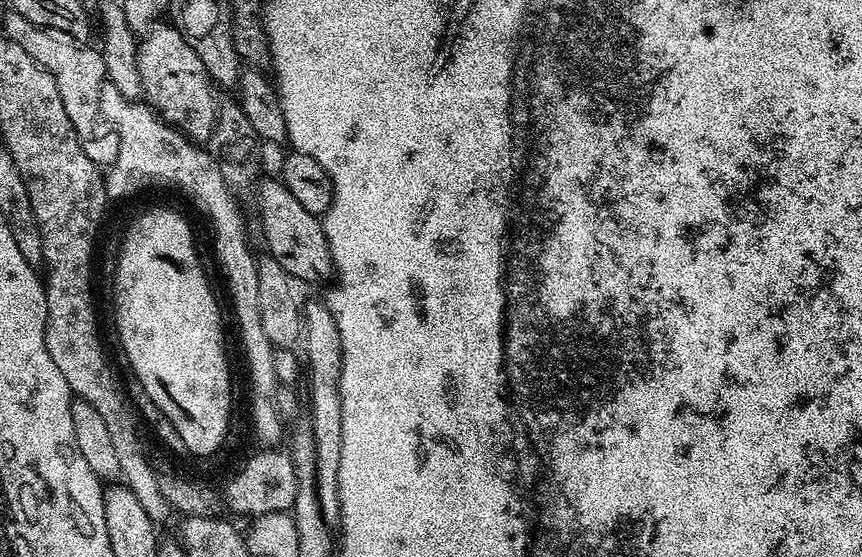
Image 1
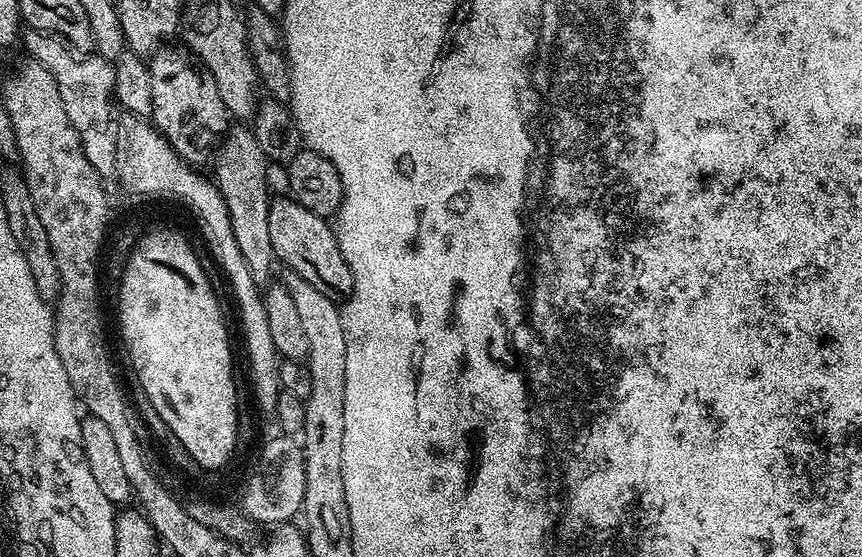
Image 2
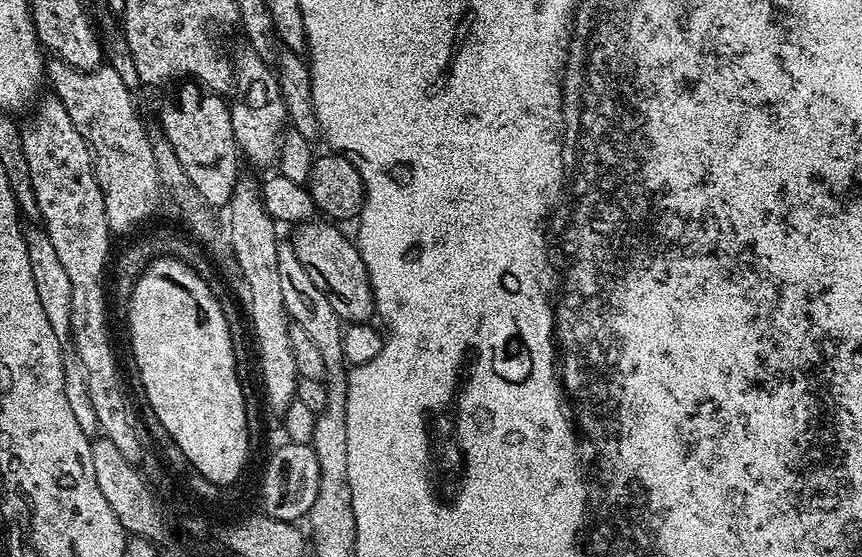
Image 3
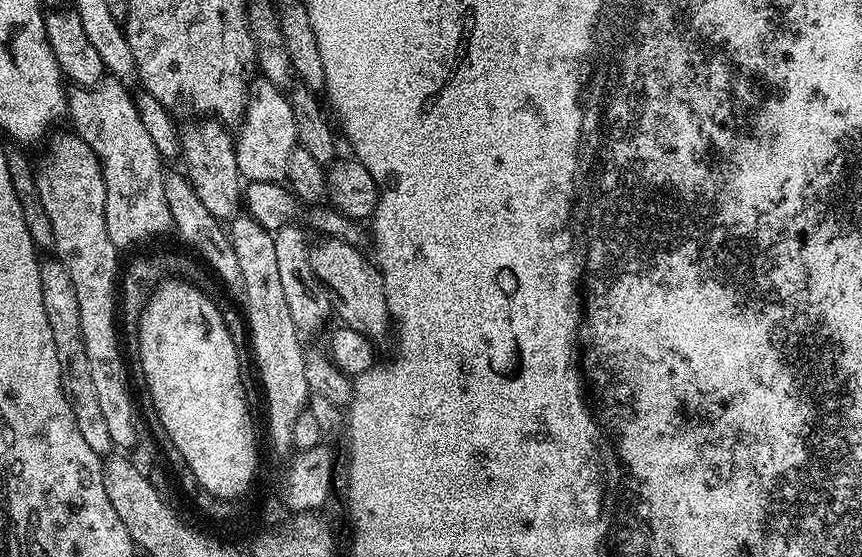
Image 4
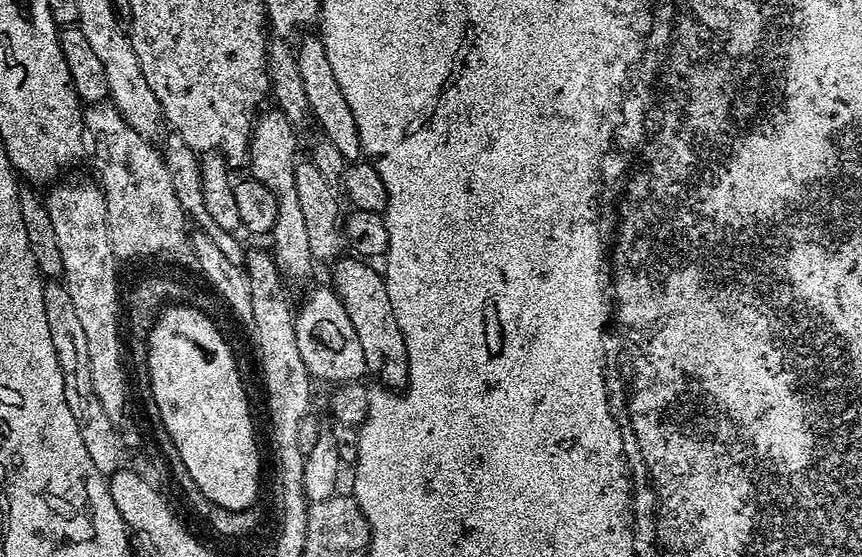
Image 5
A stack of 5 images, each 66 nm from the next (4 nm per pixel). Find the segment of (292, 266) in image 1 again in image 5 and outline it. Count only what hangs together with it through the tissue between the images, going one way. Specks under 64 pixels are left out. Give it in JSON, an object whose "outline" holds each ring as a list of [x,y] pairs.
{"outline":[[[348,254],[331,265],[332,281],[337,298],[346,306],[350,322],[354,322],[354,334],[362,346],[362,358],[366,358],[366,372],[383,387],[403,390],[408,386],[408,355],[406,338],[394,318],[394,306],[390,306],[390,294],[386,294],[386,282],[381,269],[371,268],[369,261]]]}

